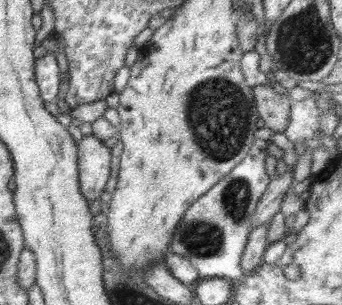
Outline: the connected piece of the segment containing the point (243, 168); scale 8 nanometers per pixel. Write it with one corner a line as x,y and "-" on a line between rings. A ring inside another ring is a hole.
255,139
249,151
221,180
193,201
174,227
167,249
185,257
203,278
224,278
238,282
244,271
239,266
242,250
251,227
249,217
254,213
261,193
268,185
264,172
265,149
269,141

